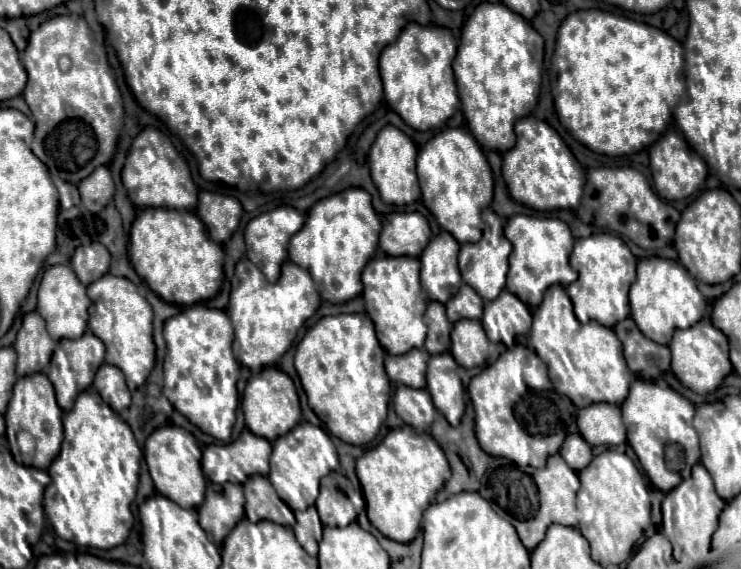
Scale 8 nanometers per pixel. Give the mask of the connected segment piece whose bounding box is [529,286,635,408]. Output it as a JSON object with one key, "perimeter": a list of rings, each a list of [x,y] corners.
{"perimeter":[[[563,286],[547,288],[543,302],[535,308],[529,346],[547,364],[555,390],[565,394],[579,408],[595,402],[621,404],[635,380],[631,370],[627,370],[617,334],[607,326],[599,326],[599,322],[581,324],[573,314],[571,300]]]}

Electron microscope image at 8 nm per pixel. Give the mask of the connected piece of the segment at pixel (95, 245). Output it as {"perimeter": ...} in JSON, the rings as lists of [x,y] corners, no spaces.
{"perimeter":[[[97,241],[91,242],[89,246],[75,248],[75,252],[71,256],[71,266],[73,266],[77,278],[85,286],[91,284],[91,282],[95,282],[103,274],[107,274],[109,264],[111,264],[109,250]]]}

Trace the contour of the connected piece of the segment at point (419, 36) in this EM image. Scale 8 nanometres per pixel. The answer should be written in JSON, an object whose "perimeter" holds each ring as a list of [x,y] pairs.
{"perimeter":[[[409,22],[401,30],[399,38],[381,52],[379,70],[385,88],[385,100],[411,128],[439,128],[455,114],[459,106],[455,76],[451,70],[455,50],[457,42],[449,28],[435,24],[419,26],[417,22]]]}

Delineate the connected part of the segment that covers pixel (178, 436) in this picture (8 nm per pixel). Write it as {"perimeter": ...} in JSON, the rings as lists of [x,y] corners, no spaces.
{"perimeter":[[[165,424],[157,428],[145,442],[145,462],[149,466],[149,474],[155,482],[159,494],[171,498],[175,504],[183,508],[197,508],[205,498],[207,480],[201,470],[201,450],[197,440],[191,432],[175,426]]]}

